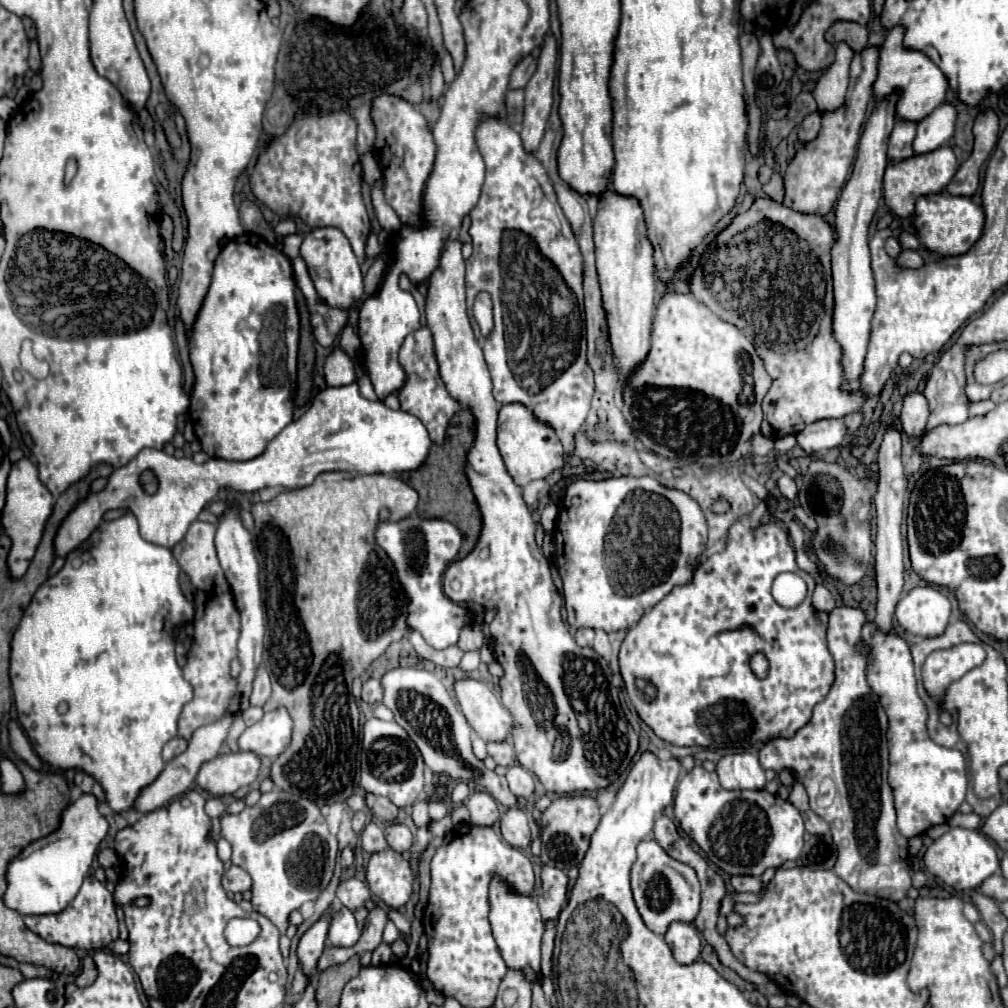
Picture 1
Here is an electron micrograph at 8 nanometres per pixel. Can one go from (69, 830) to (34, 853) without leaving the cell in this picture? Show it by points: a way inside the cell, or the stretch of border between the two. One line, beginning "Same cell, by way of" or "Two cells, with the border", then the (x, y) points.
Same cell, by way of (82, 840), (69, 856)

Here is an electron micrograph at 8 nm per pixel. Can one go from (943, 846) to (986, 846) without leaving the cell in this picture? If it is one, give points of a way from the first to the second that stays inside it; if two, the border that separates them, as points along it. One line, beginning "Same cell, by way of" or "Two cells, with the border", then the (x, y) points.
Same cell, by way of (971, 852)

